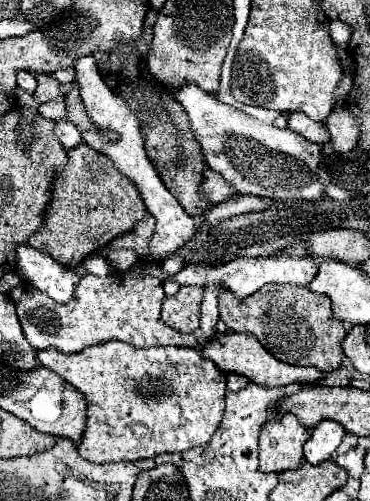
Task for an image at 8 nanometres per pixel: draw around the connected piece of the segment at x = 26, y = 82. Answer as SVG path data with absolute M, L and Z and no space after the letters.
M19 71L19 73L17 73L17 83L19 83L19 87L21 87L23 91L27 91L27 93L33 93L35 87L37 87L37 81L35 81L35 77L33 77L29 71Z

